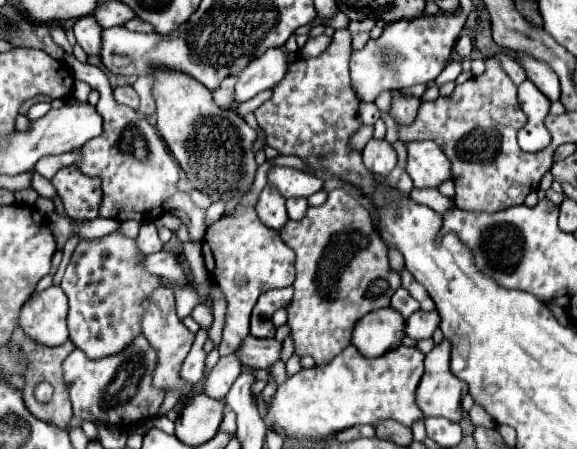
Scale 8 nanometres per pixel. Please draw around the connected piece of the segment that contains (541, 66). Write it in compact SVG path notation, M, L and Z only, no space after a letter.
M519 53L519 63L525 67L527 71L527 79L531 79L537 89L549 99L549 101L557 101L561 91L559 91L559 79L555 75L555 71L543 63L543 61L537 61L525 53Z

